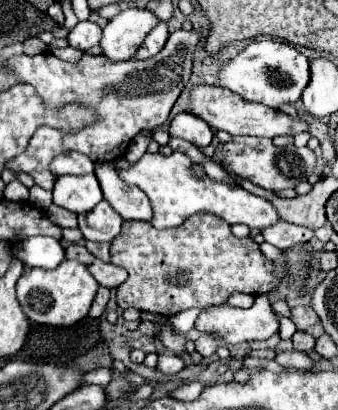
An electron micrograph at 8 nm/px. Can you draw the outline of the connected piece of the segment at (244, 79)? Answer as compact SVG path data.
M259 40L243 48L217 72L217 86L227 88L249 102L259 102L273 110L281 110L283 104L295 104L301 100L301 92L307 88L309 76L309 60L293 46L275 40Z

